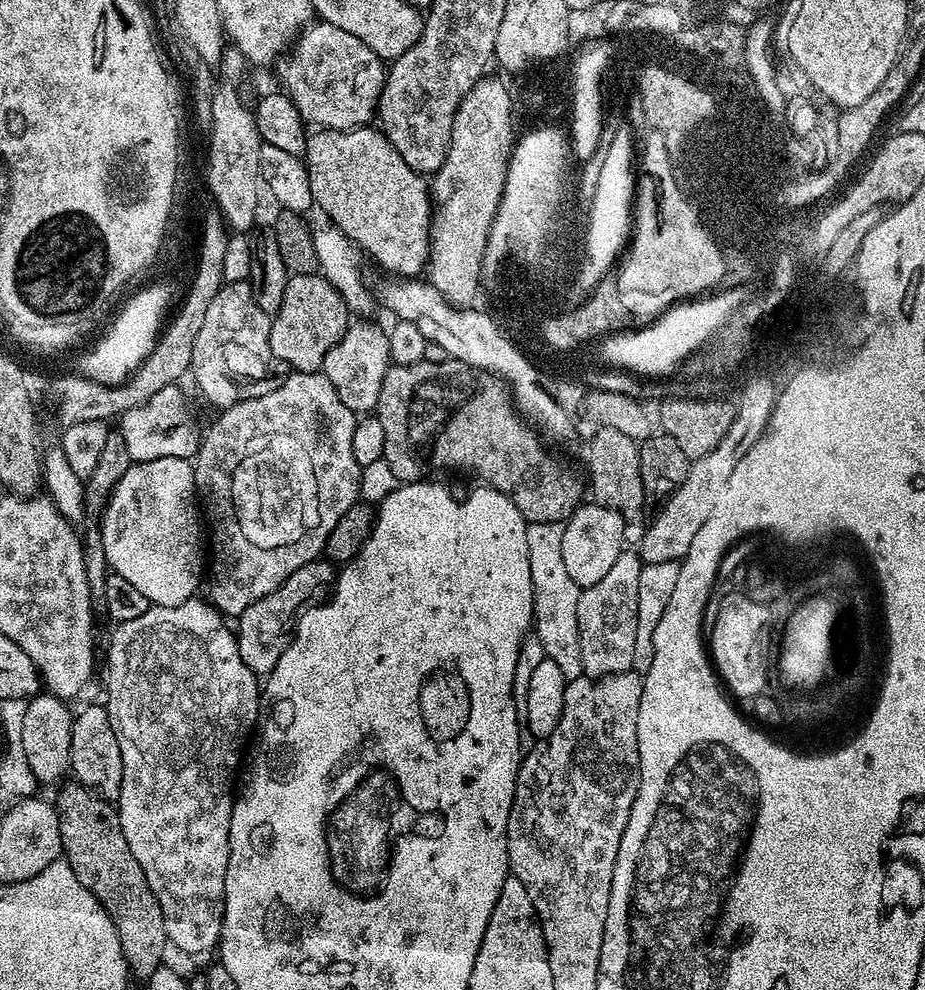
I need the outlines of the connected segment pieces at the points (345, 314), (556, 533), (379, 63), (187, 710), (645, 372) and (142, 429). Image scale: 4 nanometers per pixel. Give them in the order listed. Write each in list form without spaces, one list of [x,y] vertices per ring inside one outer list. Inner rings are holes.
[[[289,275],[286,282],[286,290],[282,294],[282,306],[272,316],[272,325],[270,326],[270,350],[273,357],[281,365],[283,365],[282,363],[289,364],[287,367],[294,372],[321,371],[324,367],[324,359],[328,351],[349,331],[348,319],[350,319],[350,313],[344,305],[344,300],[323,275]]]
[[[532,523],[526,532],[527,554],[530,557],[534,634],[545,653],[560,665],[569,679],[583,675],[580,631],[578,630],[578,598],[582,588],[575,584],[562,560],[563,523]]]
[[[313,22],[300,33],[298,37],[298,43],[295,45],[296,53],[289,58],[288,64],[284,64],[280,68],[280,80],[283,91],[294,102],[294,106],[298,106],[298,114],[304,120],[305,125],[315,127],[320,130],[331,130],[333,132],[346,132],[349,128],[358,128],[361,126],[368,126],[373,123],[374,117],[378,112],[378,105],[380,102],[380,92],[384,89],[384,77],[386,75],[385,61],[381,60],[380,56],[370,50],[370,46],[366,46],[366,42],[362,42],[362,38],[354,38],[354,34],[348,33],[346,30],[342,30],[338,26],[333,24],[326,24],[323,22]]]
[[[193,598],[182,602],[178,606],[150,606],[146,610],[146,614],[140,615],[139,618],[130,618],[126,622],[116,624],[113,627],[112,637],[108,640],[108,700],[106,699],[106,707],[108,709],[108,717],[110,718],[110,726],[114,726],[114,738],[118,738],[118,750],[122,750],[122,790],[118,801],[118,811],[120,814],[120,825],[122,826],[122,834],[126,834],[126,846],[130,846],[134,858],[138,858],[138,866],[142,866],[142,874],[146,874],[146,882],[150,886],[150,890],[154,894],[154,898],[158,898],[158,902],[162,906],[162,914],[164,915],[164,925],[166,926],[166,934],[168,935],[168,944],[171,947],[181,948],[184,952],[208,952],[217,947],[220,942],[220,931],[222,930],[222,922],[224,921],[224,895],[226,894],[226,866],[230,862],[230,814],[234,803],[234,788],[232,792],[232,783],[236,780],[236,767],[240,764],[240,751],[244,748],[244,743],[248,740],[248,735],[253,735],[254,729],[258,724],[258,717],[262,711],[262,684],[255,672],[250,670],[250,666],[246,666],[246,662],[242,660],[242,654],[238,650],[238,642],[236,641],[235,631],[228,628],[229,621],[225,619],[221,613],[212,607],[211,603],[204,598]]]
[[[729,287],[723,291],[677,303],[645,328],[603,337],[598,344],[601,360],[599,363],[609,369],[623,369],[635,373],[641,378],[660,378],[665,374],[675,373],[688,357],[699,353],[705,347],[703,344],[708,344],[728,324],[746,299],[745,293],[742,294],[743,291],[739,287]]]
[[[176,384],[166,386],[166,390],[158,390],[154,398],[142,402],[142,406],[134,406],[134,410],[126,410],[118,418],[122,442],[126,442],[126,450],[130,450],[130,458],[135,463],[150,462],[154,458],[182,458],[191,461],[199,452],[202,428],[192,421],[188,404],[178,389]]]

